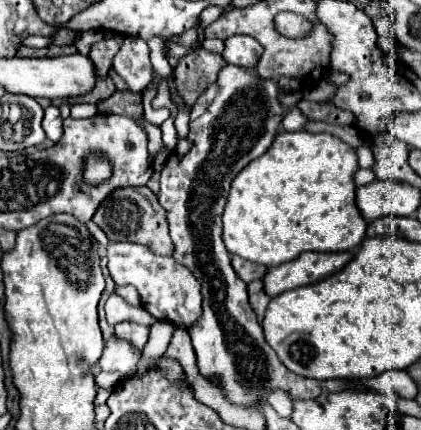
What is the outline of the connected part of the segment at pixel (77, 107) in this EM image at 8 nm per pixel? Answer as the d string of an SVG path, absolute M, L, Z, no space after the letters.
M74 103L70 109L72 109L72 119L88 119L98 113L98 107L94 103Z

